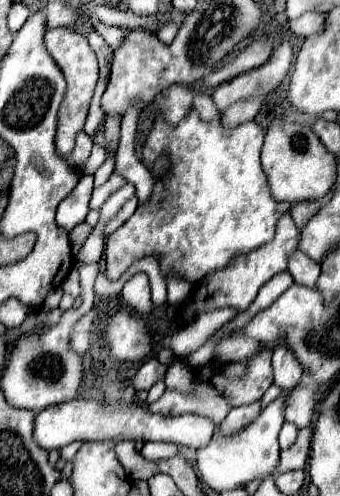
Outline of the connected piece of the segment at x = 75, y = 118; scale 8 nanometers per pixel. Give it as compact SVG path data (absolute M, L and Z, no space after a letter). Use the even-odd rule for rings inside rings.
M70 27L48 29L44 41L46 41L48 53L54 57L54 61L62 69L66 83L68 83L68 93L58 111L58 131L56 131L56 149L66 157L74 149L76 135L82 131L86 115L88 115L90 99L94 95L94 87L96 87L96 79L98 79L98 59L96 59L96 53L90 49L88 39L82 33L72 31Z

